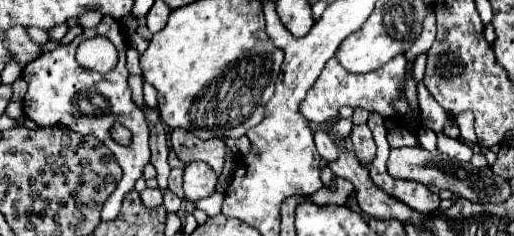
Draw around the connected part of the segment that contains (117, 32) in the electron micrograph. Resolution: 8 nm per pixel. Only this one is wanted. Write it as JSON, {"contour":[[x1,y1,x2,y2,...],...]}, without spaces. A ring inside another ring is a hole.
{"contour":[[105,16,103,22,95,30,85,30,71,44,59,46,53,52,39,56,39,60,33,60,23,70,23,78,29,82,29,90,27,90,25,100,23,100,23,108,25,108,27,118,37,122,37,126,57,126,57,124,61,124,61,126,71,128,79,134,91,134,91,136,99,138,115,154,119,166,123,168,121,182,117,184,115,192,107,198,107,202,101,210,103,220,115,220,117,218,123,196,133,190,137,178,143,176,143,168,149,164,149,144,147,144,149,142,149,126,145,122,141,108,131,100,131,88,127,84,129,72,125,68,125,50,127,50,127,38,125,38,121,24,117,20,111,20,111,16],[93,34,105,36,107,40,111,40,115,44,117,52,119,52,117,66,107,76,101,76,101,78,95,72,81,68,75,60,77,46,83,40,91,38],[113,124,123,124,125,128,129,128,133,132,133,144,131,146,121,146,111,138,109,128]]}

